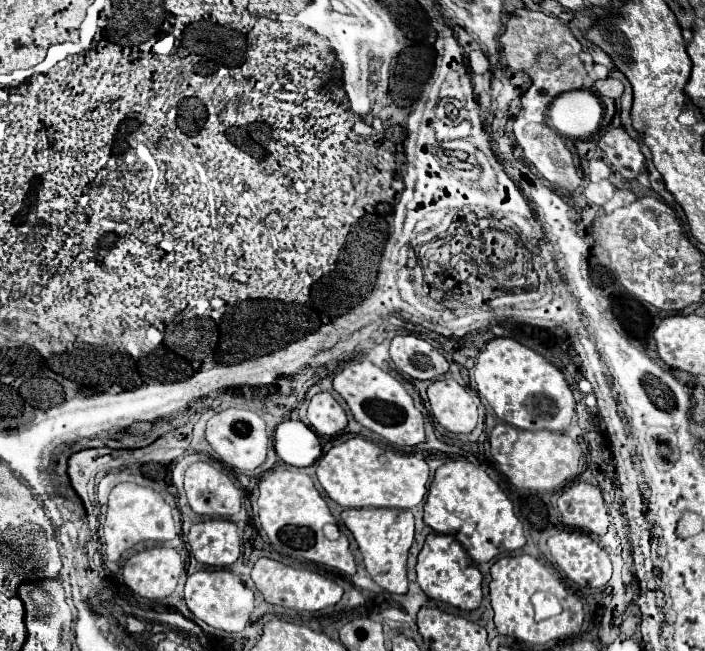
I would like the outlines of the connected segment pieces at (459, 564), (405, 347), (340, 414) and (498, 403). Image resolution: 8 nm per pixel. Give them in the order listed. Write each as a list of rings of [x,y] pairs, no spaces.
[[[437,533],[427,535],[425,545],[417,557],[417,581],[423,593],[435,601],[443,601],[465,611],[475,611],[481,605],[483,577],[479,569],[471,563],[461,543],[455,541],[451,535],[437,535]]]
[[[399,335],[391,341],[389,355],[397,371],[411,379],[439,379],[449,371],[447,359],[417,335]]]
[[[317,393],[309,401],[307,419],[317,435],[333,437],[343,433],[343,429],[347,427],[347,415],[343,407],[329,393]]]
[[[491,339],[485,345],[475,363],[475,383],[481,401],[507,425],[529,431],[549,429],[561,433],[575,417],[575,399],[563,373],[515,339]]]

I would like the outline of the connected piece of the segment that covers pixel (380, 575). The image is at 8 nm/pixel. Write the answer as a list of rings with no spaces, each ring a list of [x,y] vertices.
[[[345,509],[341,521],[353,533],[371,579],[389,593],[407,593],[407,555],[413,545],[413,515],[401,509]]]

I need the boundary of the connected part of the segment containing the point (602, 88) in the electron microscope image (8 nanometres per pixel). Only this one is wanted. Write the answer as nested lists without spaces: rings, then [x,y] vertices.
[[[607,77],[603,81],[595,81],[593,83],[593,89],[599,93],[599,95],[605,95],[605,97],[611,97],[611,99],[619,99],[623,95],[623,83],[613,79],[613,77]]]

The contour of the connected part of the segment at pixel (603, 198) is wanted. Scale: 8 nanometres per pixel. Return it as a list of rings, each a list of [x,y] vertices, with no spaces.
[[[605,179],[605,181],[599,181],[599,183],[589,183],[585,187],[585,197],[595,203],[595,205],[605,205],[615,193],[615,187]]]

